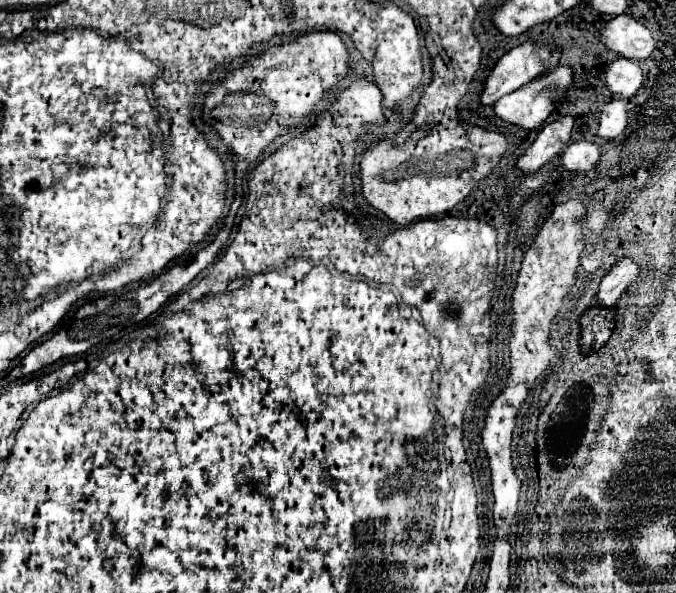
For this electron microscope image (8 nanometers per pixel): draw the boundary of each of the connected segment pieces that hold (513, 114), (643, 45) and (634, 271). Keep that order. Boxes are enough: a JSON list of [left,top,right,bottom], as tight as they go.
[[494,66,574,130],[602,14,656,58],[598,258,642,306]]

